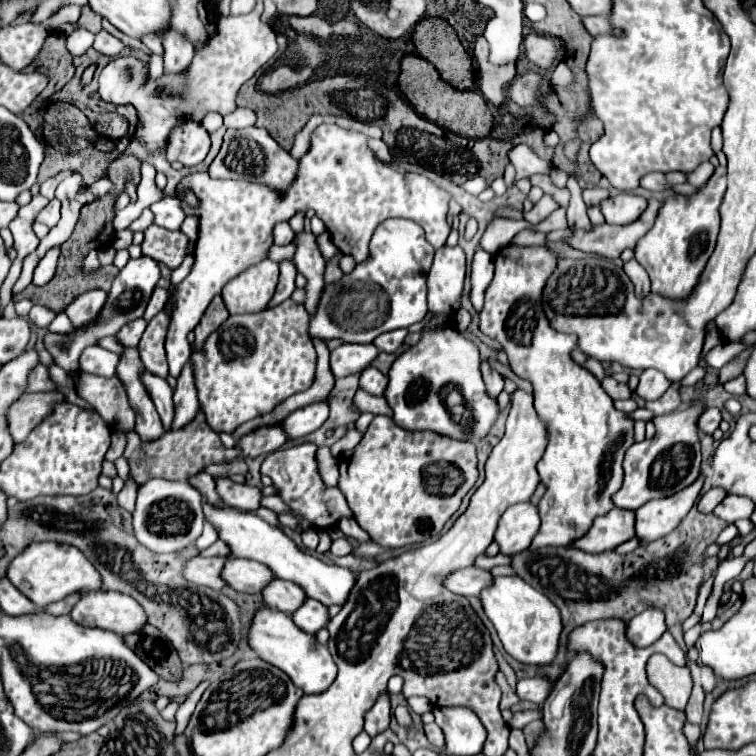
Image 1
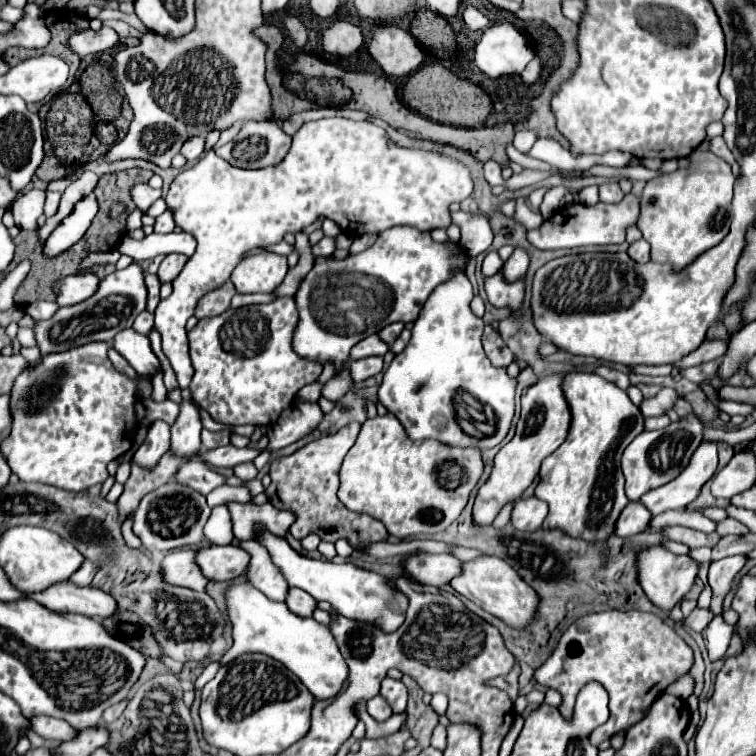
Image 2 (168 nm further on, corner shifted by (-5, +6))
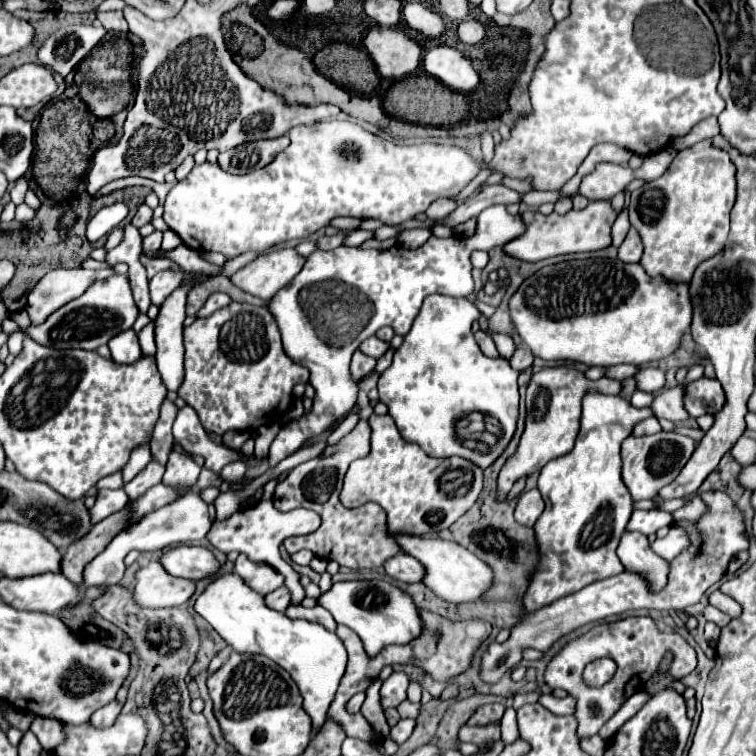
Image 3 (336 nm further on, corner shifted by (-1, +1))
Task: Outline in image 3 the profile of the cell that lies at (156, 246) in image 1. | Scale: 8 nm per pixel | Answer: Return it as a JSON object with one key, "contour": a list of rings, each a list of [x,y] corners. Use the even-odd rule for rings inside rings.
{"contour":[[[161,271],[157,273],[151,281],[149,281],[149,289],[151,289],[151,303],[161,307],[161,303],[179,287],[183,273],[175,273],[175,271]]]}

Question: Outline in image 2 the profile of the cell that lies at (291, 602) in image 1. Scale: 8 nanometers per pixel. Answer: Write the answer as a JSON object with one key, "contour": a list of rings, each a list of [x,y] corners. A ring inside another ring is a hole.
{"contour":[[[255,540],[239,542],[239,546],[243,546],[251,554],[251,566],[247,568],[247,574],[245,574],[249,578],[249,582],[257,590],[261,590],[269,600],[285,602],[289,586],[287,586],[283,574],[279,574],[279,568],[275,564],[271,564],[267,550],[263,550],[263,546],[259,546]]]}

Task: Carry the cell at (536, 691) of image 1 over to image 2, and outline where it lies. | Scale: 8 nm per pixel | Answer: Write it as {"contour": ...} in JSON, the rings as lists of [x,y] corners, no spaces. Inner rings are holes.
{"contour":[[[607,610],[587,614],[579,618],[579,622],[571,624],[563,632],[553,654],[541,668],[535,670],[533,680],[545,688],[557,690],[563,696],[561,714],[567,718],[571,716],[579,686],[589,680],[597,680],[605,686],[609,695],[610,715],[607,722],[595,728],[591,734],[591,744],[598,746],[603,740],[611,740],[611,736],[617,732],[625,732],[641,722],[655,698],[661,696],[673,680],[689,672],[691,664],[693,650],[657,614],[639,610]]]}

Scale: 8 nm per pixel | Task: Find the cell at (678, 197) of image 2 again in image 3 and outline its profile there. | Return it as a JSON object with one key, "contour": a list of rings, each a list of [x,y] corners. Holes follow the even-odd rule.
{"contour":[[[703,139],[697,145],[683,149],[677,153],[669,169],[655,181],[645,183],[643,187],[631,193],[629,201],[629,219],[631,225],[641,233],[645,251],[641,257],[641,265],[647,275],[661,275],[673,283],[687,283],[695,271],[695,267],[707,259],[709,255],[719,253],[729,235],[729,213],[735,203],[735,165],[725,149],[719,149],[711,143],[711,139]]]}

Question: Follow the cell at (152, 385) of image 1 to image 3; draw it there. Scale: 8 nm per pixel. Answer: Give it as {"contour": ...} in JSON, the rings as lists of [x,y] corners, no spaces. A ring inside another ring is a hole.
{"contour":[[[133,329],[121,331],[119,335],[115,335],[109,341],[109,349],[111,349],[113,361],[117,363],[133,363],[135,359],[141,357],[141,347],[137,341],[137,333]]]}

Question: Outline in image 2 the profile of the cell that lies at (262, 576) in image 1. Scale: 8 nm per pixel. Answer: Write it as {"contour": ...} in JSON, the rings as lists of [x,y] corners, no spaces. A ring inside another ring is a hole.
{"contour":[[[203,546],[197,554],[197,562],[209,580],[225,582],[247,572],[249,552],[239,546]]]}

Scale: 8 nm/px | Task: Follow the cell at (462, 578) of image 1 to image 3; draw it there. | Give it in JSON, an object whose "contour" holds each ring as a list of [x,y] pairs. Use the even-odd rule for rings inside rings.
{"contour":[[[397,553],[385,561],[385,573],[401,583],[419,583],[423,579],[423,565],[407,553]]]}

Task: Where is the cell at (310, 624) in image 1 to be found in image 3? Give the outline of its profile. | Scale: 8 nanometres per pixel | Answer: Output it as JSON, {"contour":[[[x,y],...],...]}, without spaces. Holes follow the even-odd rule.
{"contour":[[[281,585],[277,591],[271,591],[265,595],[265,603],[267,603],[267,607],[271,607],[275,611],[285,611],[285,607],[291,603],[291,593],[287,591],[285,585]]]}

